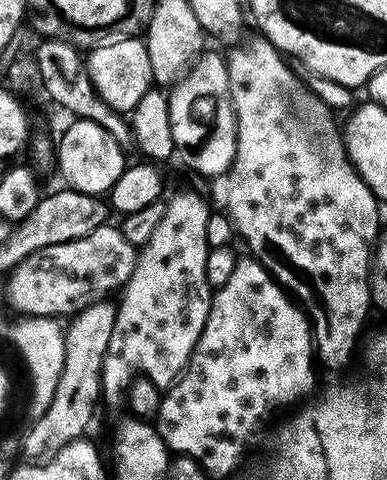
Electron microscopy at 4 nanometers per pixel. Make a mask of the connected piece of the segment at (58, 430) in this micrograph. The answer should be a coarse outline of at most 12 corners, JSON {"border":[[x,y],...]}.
{"border":[[116,304],[72,316],[55,397],[29,459],[80,440],[102,392]]}

